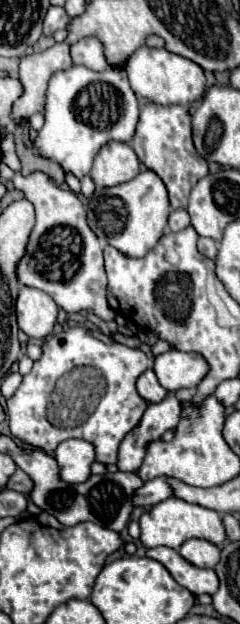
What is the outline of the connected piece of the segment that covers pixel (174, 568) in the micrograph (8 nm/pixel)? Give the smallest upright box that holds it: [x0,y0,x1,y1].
[147,548,219,596]

